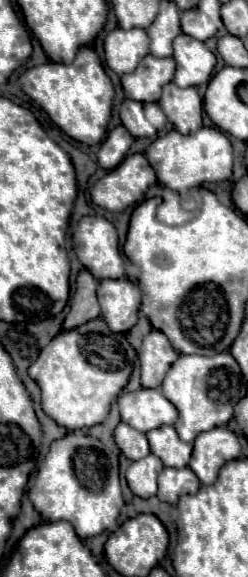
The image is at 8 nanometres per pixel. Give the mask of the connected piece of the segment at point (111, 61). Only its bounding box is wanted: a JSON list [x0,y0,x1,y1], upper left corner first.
[105,28,149,74]

